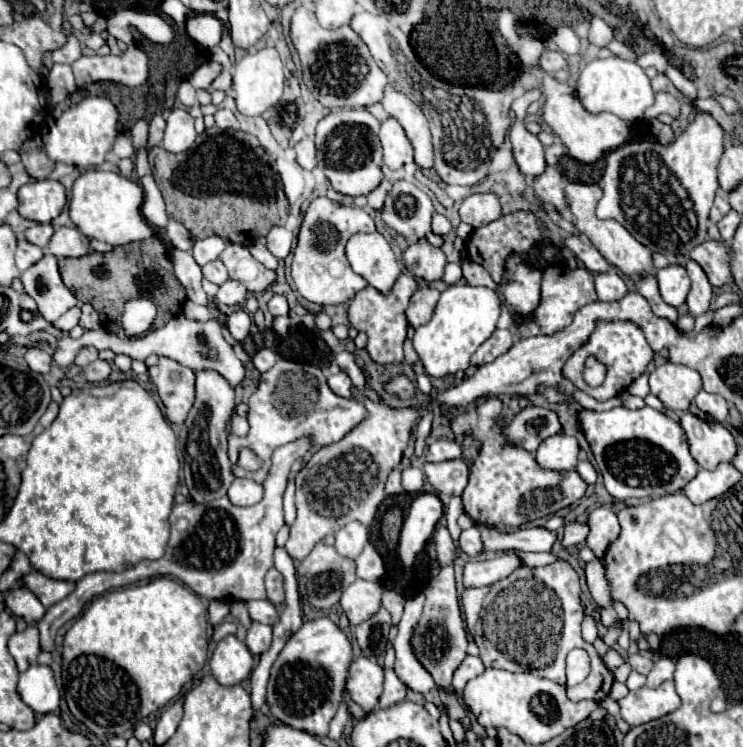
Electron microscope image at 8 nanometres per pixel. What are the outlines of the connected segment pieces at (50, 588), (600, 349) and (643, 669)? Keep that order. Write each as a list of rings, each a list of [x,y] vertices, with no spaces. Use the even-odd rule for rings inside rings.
[[[36,571],[28,573],[22,579],[24,579],[26,587],[32,589],[32,593],[42,601],[44,607],[50,607],[50,605],[62,601],[76,589],[76,583],[72,583],[72,581],[56,581],[56,579],[44,577],[42,573],[36,573]]]
[[[598,319],[596,329],[592,331],[590,339],[580,349],[576,349],[564,363],[562,375],[566,379],[570,379],[580,391],[594,397],[596,401],[608,401],[608,399],[620,395],[634,379],[638,379],[646,371],[646,367],[652,359],[654,359],[654,351],[650,349],[650,345],[644,337],[644,331],[634,321],[602,321],[602,319]],[[588,355],[594,355],[606,367],[606,379],[600,387],[590,387],[582,377],[584,361]]]
[[[642,653],[630,655],[626,663],[628,663],[634,671],[638,671],[638,673],[642,673],[642,675],[648,675],[650,669],[652,669],[652,661],[650,661],[646,655],[642,655]]]

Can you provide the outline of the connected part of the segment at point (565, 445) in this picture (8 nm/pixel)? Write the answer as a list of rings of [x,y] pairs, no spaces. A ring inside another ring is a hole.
[[[556,433],[540,443],[536,461],[540,467],[552,471],[574,469],[578,463],[578,441],[566,433]]]

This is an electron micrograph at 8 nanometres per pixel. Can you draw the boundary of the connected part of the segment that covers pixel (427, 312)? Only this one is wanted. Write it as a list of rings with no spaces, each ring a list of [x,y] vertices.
[[[420,287],[412,295],[410,307],[406,309],[406,317],[408,317],[412,327],[420,327],[420,325],[424,325],[424,323],[428,323],[432,319],[438,297],[440,297],[440,293],[434,287]]]

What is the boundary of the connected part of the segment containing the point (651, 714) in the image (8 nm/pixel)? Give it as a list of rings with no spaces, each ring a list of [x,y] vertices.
[[[666,681],[658,689],[642,687],[638,691],[630,691],[626,697],[618,699],[618,705],[622,719],[634,727],[672,713],[680,707],[680,699],[672,681]]]

